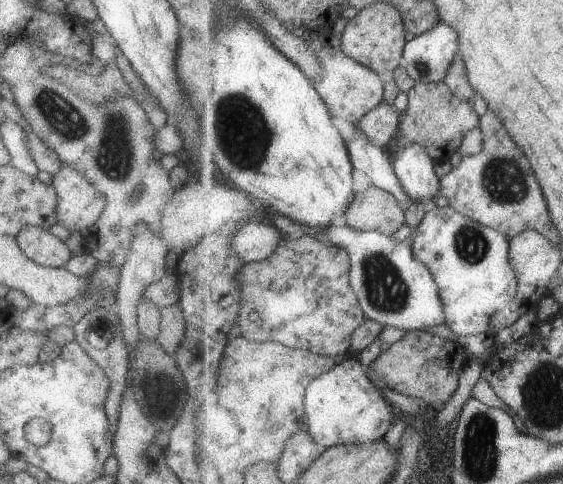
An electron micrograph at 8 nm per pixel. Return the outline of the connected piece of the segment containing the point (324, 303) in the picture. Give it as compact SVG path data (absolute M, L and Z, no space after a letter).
M308 235L290 239L283 236L272 256L260 262L244 263L239 278L242 306L235 333L250 341L276 341L294 350L309 350L344 359L348 356L354 330L366 322L366 313L351 284L350 254L323 238Z

